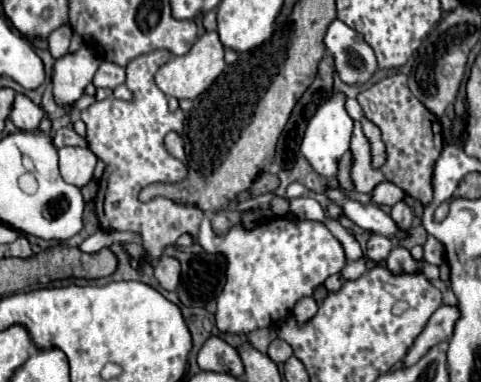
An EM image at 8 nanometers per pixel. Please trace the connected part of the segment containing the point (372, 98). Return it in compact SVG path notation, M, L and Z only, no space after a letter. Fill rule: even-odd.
M403 73L385 77L373 87L361 91L357 95L357 101L365 117L373 121L383 133L383 139L387 143L387 163L381 169L371 167L371 159L367 159L367 139L361 131L361 123L355 121L355 129L351 137L351 153L353 153L351 179L353 179L355 191L371 193L383 181L391 181L391 183L401 181L397 187L401 187L407 195L421 201L423 205L429 205L433 199L433 185L431 185L433 167L443 149L439 119L421 101L417 101L417 97L413 97L413 93L407 87L407 75ZM395 173L401 173L403 177L389 179L389 177L395 177Z

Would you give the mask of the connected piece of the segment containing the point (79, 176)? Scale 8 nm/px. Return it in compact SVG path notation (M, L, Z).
M61 147L57 149L57 153L61 175L67 183L83 187L91 181L97 157L87 147Z

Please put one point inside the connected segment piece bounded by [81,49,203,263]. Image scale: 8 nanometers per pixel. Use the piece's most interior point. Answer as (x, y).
(128, 135)

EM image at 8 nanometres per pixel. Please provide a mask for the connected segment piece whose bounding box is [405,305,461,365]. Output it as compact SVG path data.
M441 305L429 319L427 329L423 329L423 333L415 339L409 353L405 355L405 365L417 363L433 345L441 341L449 341L453 337L455 323L459 321L459 317L461 317L461 311L457 305Z

